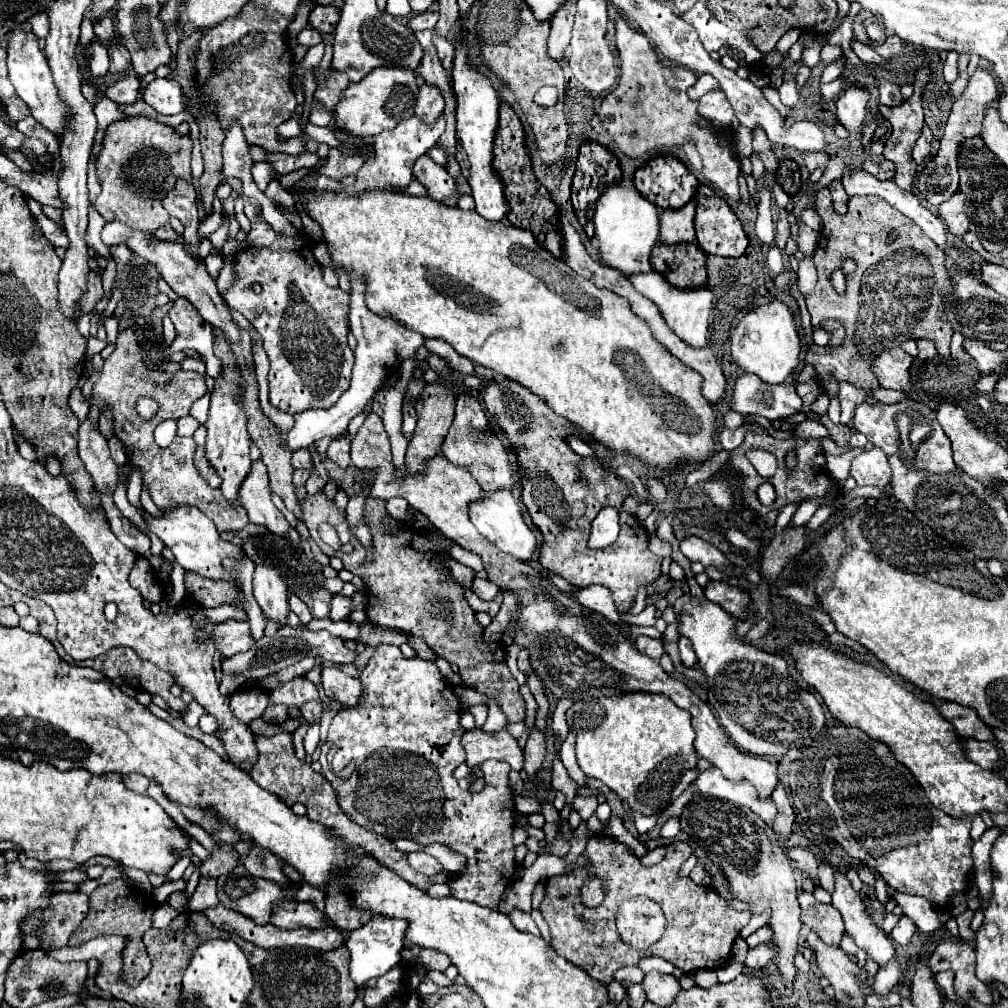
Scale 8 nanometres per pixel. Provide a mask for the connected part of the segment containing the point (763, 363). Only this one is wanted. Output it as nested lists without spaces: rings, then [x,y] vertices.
[[[780,301],[760,305],[750,313],[746,313],[732,335],[732,361],[744,373],[754,373],[764,383],[770,383],[770,385],[782,383],[794,371],[794,367],[800,361],[798,359],[800,351],[802,347],[800,347],[792,313]]]

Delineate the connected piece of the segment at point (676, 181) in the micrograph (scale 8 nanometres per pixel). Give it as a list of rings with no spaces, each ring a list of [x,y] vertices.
[[[658,157],[634,173],[634,187],[660,209],[680,209],[694,197],[698,179],[674,157]]]

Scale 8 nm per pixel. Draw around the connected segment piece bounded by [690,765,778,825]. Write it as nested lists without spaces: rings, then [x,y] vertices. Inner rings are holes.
[[[716,765],[700,771],[700,775],[696,777],[696,781],[690,783],[690,787],[694,787],[696,793],[700,795],[710,795],[716,799],[724,799],[724,801],[748,807],[750,811],[760,815],[766,825],[772,825],[778,815],[778,807],[770,797],[760,797],[758,791],[750,787],[750,781],[746,779],[732,781],[724,777]]]

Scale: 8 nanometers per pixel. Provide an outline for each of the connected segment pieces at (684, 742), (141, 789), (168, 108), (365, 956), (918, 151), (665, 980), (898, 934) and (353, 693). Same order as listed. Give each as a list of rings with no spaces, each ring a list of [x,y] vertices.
[[[630,693],[618,697],[600,697],[594,701],[574,703],[566,711],[566,723],[576,735],[576,759],[586,777],[600,779],[622,801],[628,801],[632,811],[642,815],[656,815],[672,799],[674,787],[680,783],[686,769],[696,767],[694,729],[690,725],[690,713],[676,707],[666,695]]]
[[[126,775],[126,777],[122,777],[122,781],[124,781],[124,785],[130,789],[130,791],[134,791],[134,793],[146,793],[146,789],[148,789],[148,779],[146,777],[142,777],[142,775]]]
[[[154,79],[144,91],[144,101],[162,115],[176,115],[186,109],[182,87],[174,79]]]
[[[374,915],[366,925],[348,933],[346,947],[350,949],[350,979],[358,987],[372,977],[382,977],[394,965],[400,963],[400,949],[404,947],[404,939],[402,939],[404,929],[406,929],[406,923],[402,923],[402,919]]]
[[[924,127],[922,137],[916,141],[916,145],[914,145],[914,149],[912,149],[912,159],[914,159],[918,165],[922,165],[922,163],[926,163],[926,159],[930,157],[930,151],[932,151],[932,133],[928,131],[928,127]]]
[[[658,971],[646,973],[642,987],[648,995],[648,1001],[652,1001],[658,1007],[668,1007],[674,1003],[676,995],[682,991],[678,979],[674,975],[664,975]]]
[[[902,916],[897,925],[890,932],[889,936],[896,943],[906,945],[917,932],[918,930],[914,922],[907,916]]]
[[[336,667],[322,669],[322,687],[332,701],[342,703],[342,707],[356,707],[362,697],[360,679],[348,677]]]

